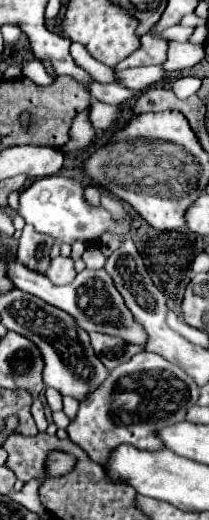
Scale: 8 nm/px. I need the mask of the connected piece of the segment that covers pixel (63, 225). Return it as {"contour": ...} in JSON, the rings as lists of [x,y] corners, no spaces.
{"contour":[[[45,176],[37,178],[29,188],[25,188],[19,196],[19,216],[27,224],[31,224],[37,232],[49,234],[61,242],[75,242],[83,240],[85,244],[97,242],[103,232],[115,232],[115,234],[127,234],[129,232],[129,220],[123,226],[117,226],[111,218],[111,214],[105,208],[89,208],[89,204],[83,198],[83,188],[77,180],[65,178],[65,176]]]}

